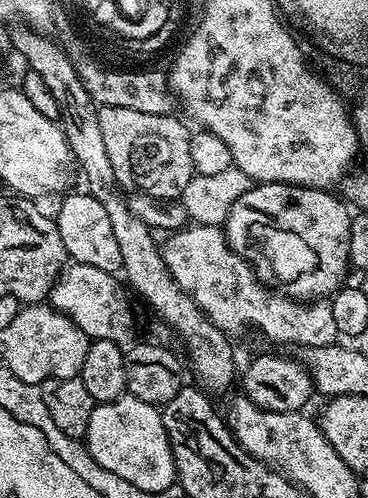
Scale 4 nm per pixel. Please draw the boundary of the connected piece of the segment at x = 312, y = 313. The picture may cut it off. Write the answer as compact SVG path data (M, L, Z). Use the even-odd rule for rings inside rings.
M205 224L185 226L180 231L171 233L165 240L168 241L163 241L162 244L163 258L174 282L208 316L208 320L225 334L240 332L243 328L253 328L268 340L277 340L280 344L292 344L291 346L301 348L337 343L334 318L330 314L330 303L327 299L301 302L263 284L256 277L255 270L229 247L228 240L219 227L211 228Z

